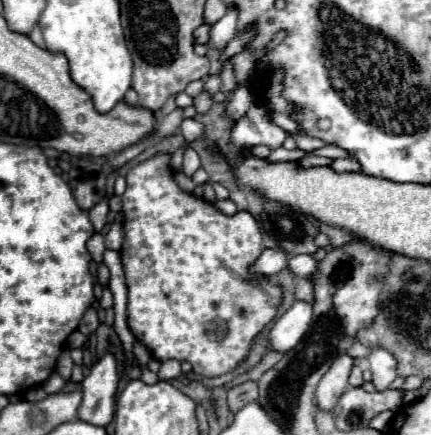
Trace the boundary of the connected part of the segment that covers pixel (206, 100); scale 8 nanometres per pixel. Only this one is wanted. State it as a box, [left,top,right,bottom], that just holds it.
[194,92,212,114]

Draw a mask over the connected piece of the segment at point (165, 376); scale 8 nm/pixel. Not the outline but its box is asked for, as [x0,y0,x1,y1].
[158,360,182,380]

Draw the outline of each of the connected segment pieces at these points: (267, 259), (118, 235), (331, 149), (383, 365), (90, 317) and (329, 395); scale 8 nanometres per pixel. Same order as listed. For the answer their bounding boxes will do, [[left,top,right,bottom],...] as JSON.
[[254,248,288,276],[106,222,124,252],[314,146,352,158],[368,348,398,390],[78,308,98,336],[316,354,354,410]]

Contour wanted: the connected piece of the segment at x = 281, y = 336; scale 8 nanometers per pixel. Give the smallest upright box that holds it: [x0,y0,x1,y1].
[268,300,312,352]

